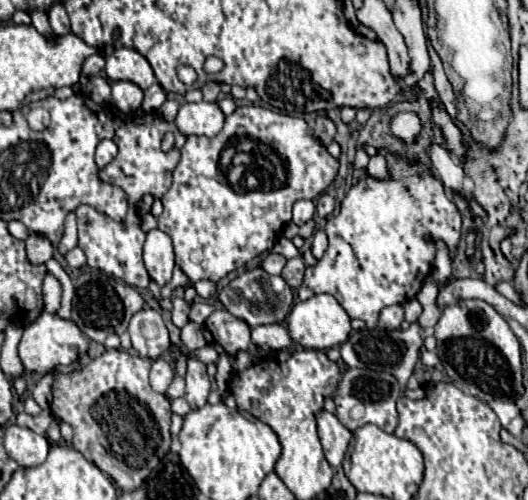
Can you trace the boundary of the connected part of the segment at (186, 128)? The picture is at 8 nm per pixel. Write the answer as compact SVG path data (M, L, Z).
M217 102L183 104L179 108L175 124L185 136L213 136L225 124L225 114Z

